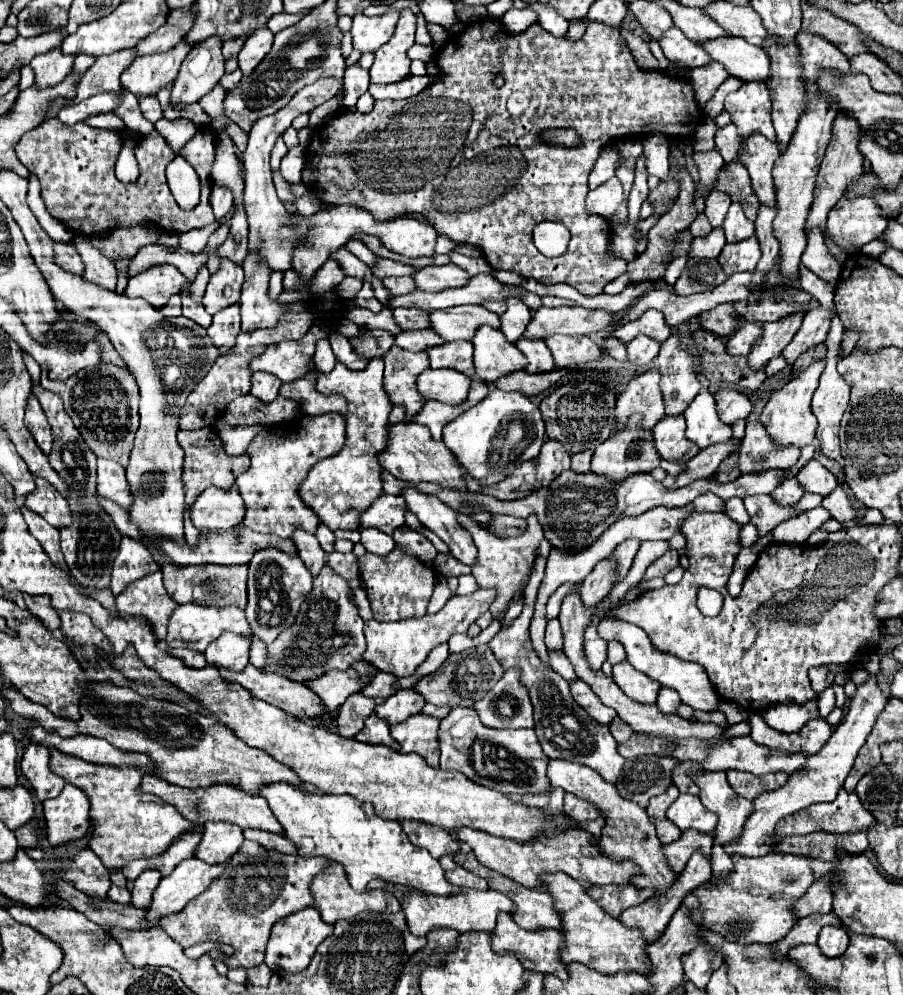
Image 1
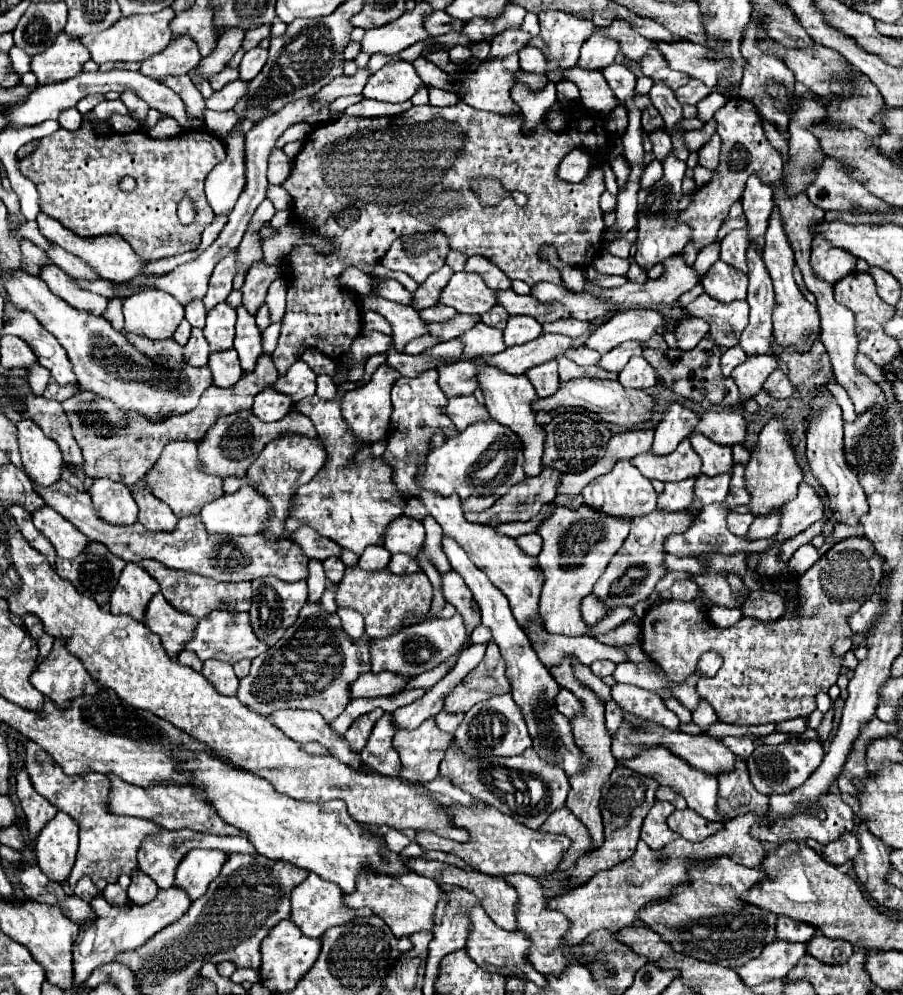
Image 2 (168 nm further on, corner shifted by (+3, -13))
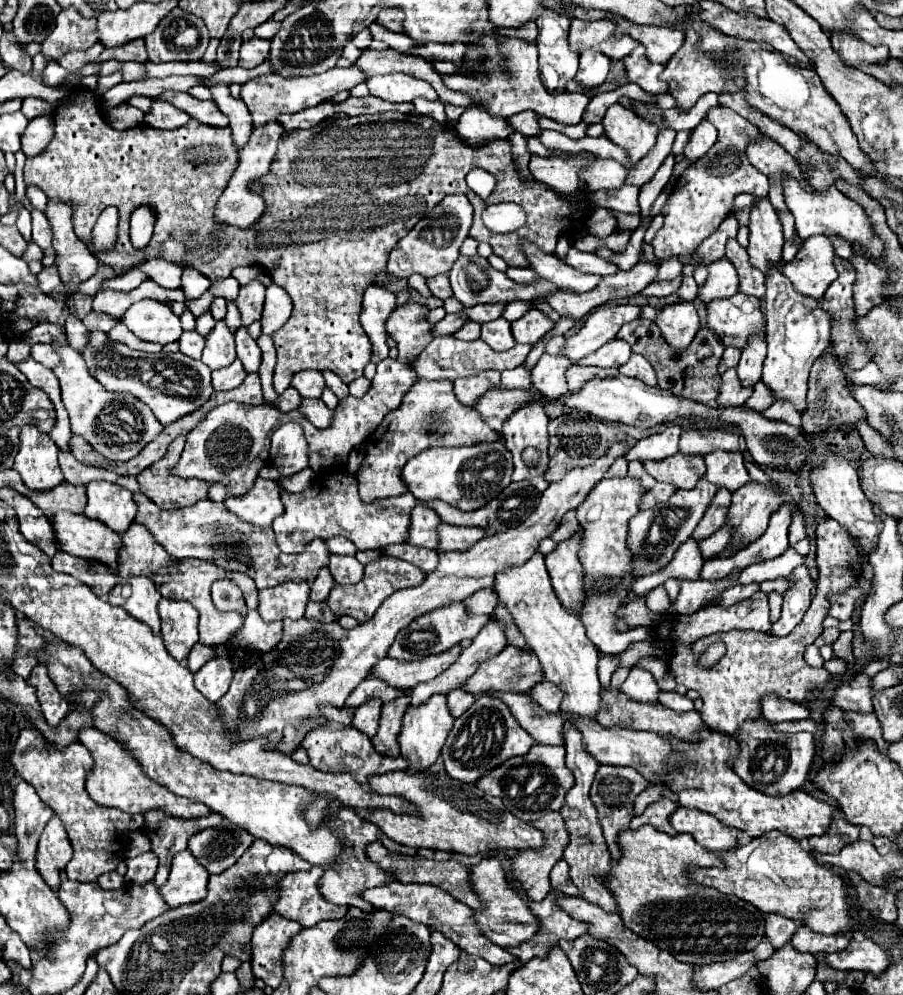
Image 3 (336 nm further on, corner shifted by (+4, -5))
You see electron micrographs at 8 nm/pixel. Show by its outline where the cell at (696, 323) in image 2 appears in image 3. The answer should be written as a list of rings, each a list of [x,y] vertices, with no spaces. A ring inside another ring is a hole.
[[[675,303],[659,311],[655,323],[661,329],[661,335],[675,349],[687,349],[695,333],[699,331],[699,315],[693,303]]]

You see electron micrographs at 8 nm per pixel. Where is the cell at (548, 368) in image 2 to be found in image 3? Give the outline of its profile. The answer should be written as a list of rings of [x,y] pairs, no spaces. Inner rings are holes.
[[[543,355],[531,371],[533,387],[547,399],[559,399],[569,393],[565,381],[565,369],[573,361],[563,355]]]

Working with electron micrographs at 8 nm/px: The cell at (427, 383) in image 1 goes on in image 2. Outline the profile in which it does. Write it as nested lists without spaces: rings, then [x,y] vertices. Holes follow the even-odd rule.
[[[474,395],[470,397],[452,397],[446,407],[448,417],[456,425],[458,431],[464,431],[466,427],[478,423],[478,421],[488,421],[490,415],[486,407],[482,407]]]

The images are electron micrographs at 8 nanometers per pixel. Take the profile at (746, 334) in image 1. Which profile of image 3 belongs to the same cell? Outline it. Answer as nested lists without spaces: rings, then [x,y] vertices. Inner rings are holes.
[[[725,347],[723,359],[721,359],[721,363],[719,363],[719,373],[725,373],[727,369],[737,367],[739,357],[741,357],[741,351],[739,351],[739,349],[735,349],[735,347]]]

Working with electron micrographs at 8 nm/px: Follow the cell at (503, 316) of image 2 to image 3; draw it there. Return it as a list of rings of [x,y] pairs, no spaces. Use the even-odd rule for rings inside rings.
[[[511,301],[511,303],[507,303],[505,309],[503,309],[503,317],[505,317],[507,321],[515,321],[515,319],[519,319],[527,309],[531,309],[531,307],[525,305],[525,303],[521,303],[521,301]]]

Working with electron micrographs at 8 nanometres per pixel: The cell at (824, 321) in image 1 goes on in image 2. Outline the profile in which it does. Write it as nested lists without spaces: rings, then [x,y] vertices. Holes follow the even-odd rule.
[[[778,367],[762,385],[764,391],[768,391],[774,399],[788,399],[794,395],[794,385],[788,379],[788,373],[784,367]]]

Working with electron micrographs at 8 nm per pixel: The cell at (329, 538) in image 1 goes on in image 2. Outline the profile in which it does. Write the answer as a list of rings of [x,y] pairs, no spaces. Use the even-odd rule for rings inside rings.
[[[328,557],[328,561],[324,561],[324,571],[326,571],[326,577],[332,581],[332,583],[340,583],[342,577],[344,577],[344,563],[338,559],[338,557]]]

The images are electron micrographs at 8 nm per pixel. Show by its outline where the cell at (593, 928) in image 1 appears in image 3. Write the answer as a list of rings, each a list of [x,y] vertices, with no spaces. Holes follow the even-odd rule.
[[[489,857],[489,859],[483,859],[479,865],[473,865],[471,883],[473,883],[473,889],[479,893],[479,897],[485,903],[481,911],[475,911],[477,925],[495,945],[517,947],[525,941],[531,941],[539,933],[539,919],[531,913],[525,895],[517,889],[513,881],[507,879],[499,859]]]

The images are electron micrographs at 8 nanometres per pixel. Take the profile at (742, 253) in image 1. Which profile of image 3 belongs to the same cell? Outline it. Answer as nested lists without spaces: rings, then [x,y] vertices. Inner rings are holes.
[[[717,259],[709,263],[709,275],[699,291],[699,299],[709,303],[713,299],[727,299],[739,291],[739,277],[729,259]]]

